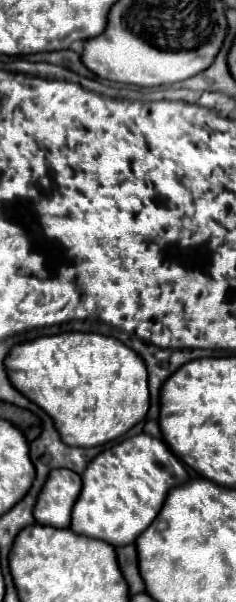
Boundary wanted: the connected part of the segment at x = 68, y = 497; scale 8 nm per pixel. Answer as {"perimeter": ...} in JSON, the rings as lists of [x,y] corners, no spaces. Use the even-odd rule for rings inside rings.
{"perimeter":[[[54,470],[48,474],[48,482],[44,484],[40,498],[34,506],[34,518],[38,524],[68,528],[72,506],[82,490],[80,474],[72,470]]]}

